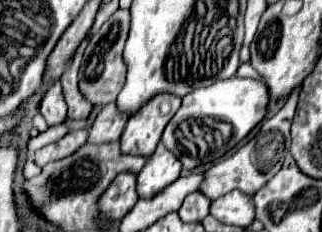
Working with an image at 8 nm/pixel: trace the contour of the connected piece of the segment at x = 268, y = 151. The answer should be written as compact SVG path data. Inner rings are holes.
M294 91L284 107L270 119L264 119L260 123L260 131L256 133L254 139L250 139L246 145L242 145L238 151L234 151L232 155L228 155L226 159L218 161L216 165L212 165L206 171L206 179L200 185L200 191L208 197L208 199L218 199L220 195L226 195L234 189L246 193L246 195L254 195L258 189L262 189L280 169L282 163L286 159L286 147L288 147L288 139L290 139L290 123L294 117L294 109L296 109L296 101L298 101L298 91Z

